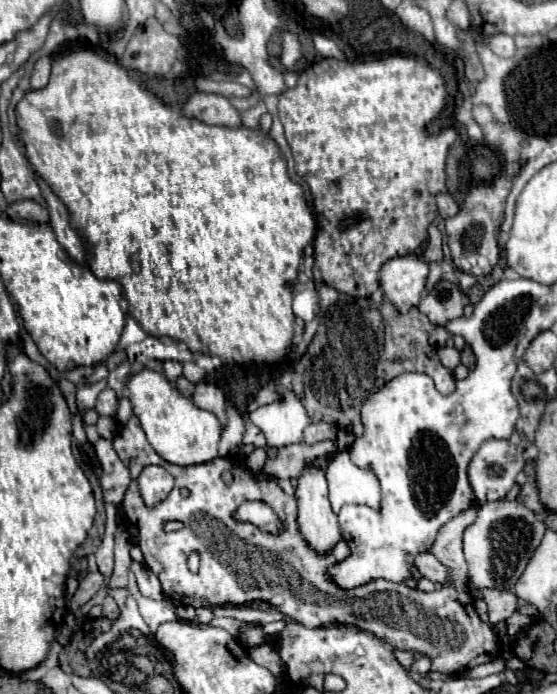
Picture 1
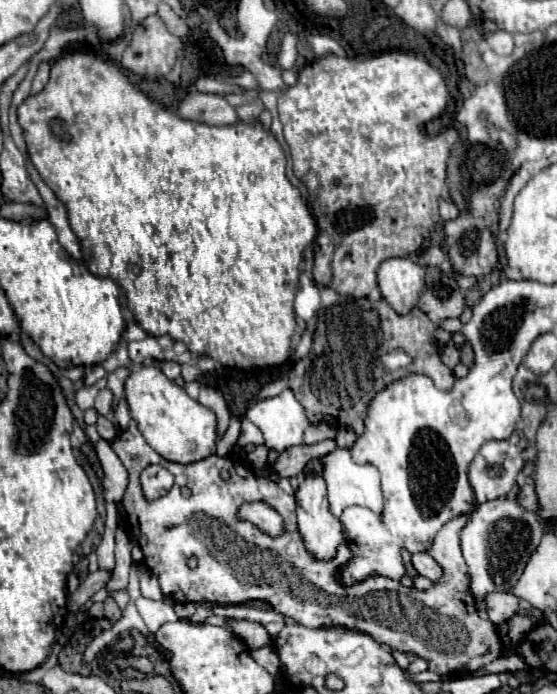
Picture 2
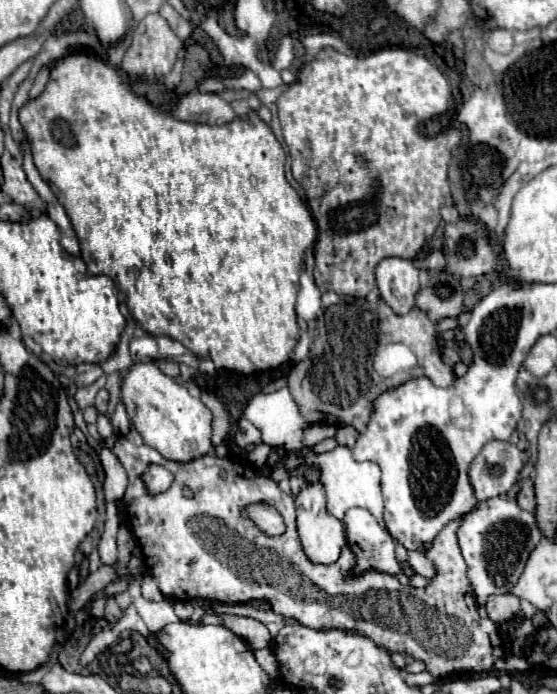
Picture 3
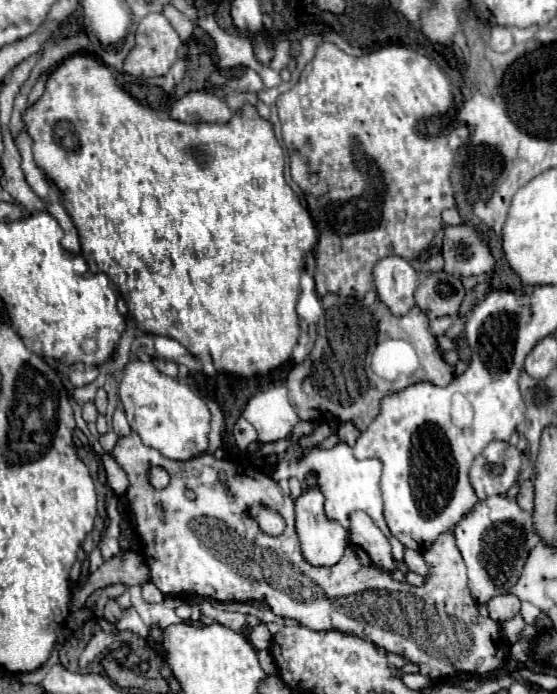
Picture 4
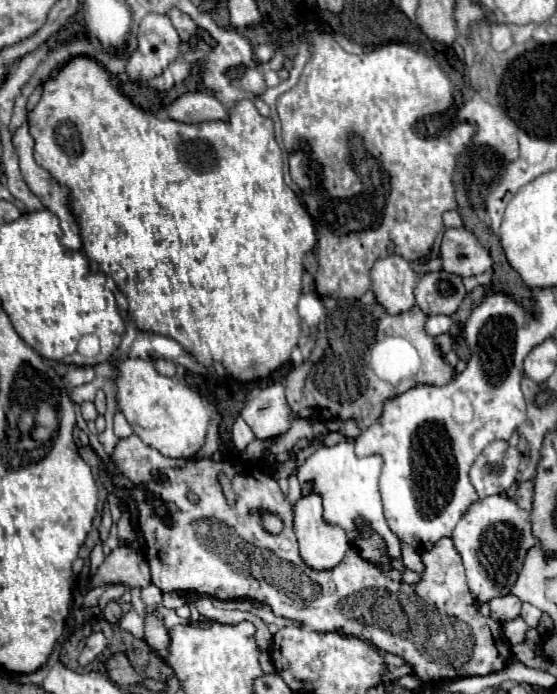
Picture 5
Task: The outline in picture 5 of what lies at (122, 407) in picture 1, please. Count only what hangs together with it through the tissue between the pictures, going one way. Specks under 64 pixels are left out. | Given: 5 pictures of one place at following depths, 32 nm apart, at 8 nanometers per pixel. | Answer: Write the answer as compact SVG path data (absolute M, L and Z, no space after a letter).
M116 412L116 418L114 418L114 434L116 434L118 438L128 438L128 436L132 434L130 424L126 422L126 418L124 418L120 412Z

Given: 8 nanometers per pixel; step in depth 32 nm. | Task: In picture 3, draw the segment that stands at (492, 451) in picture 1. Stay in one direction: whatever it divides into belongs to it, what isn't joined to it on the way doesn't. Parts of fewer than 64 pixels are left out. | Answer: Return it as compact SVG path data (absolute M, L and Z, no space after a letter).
M492 440L474 458L470 466L470 484L478 500L504 496L518 480L522 456L510 442Z

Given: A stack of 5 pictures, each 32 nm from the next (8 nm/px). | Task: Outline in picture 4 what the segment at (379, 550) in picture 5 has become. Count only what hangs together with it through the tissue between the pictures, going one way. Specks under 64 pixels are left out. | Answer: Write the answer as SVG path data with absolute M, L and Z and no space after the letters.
M364 512L352 514L350 546L364 564L378 566L386 572L396 568L386 536L376 528L376 524L372 524L372 520L368 520L368 516L364 516Z

